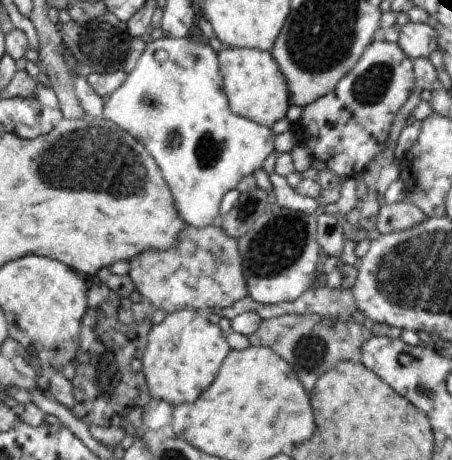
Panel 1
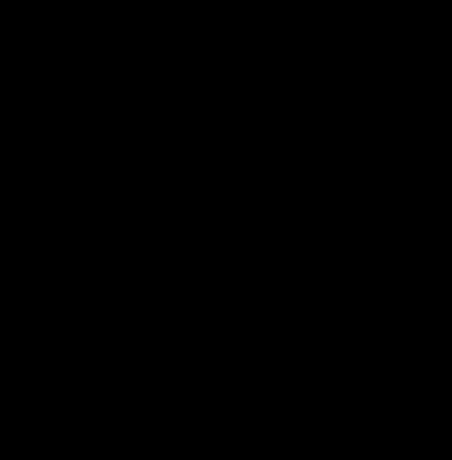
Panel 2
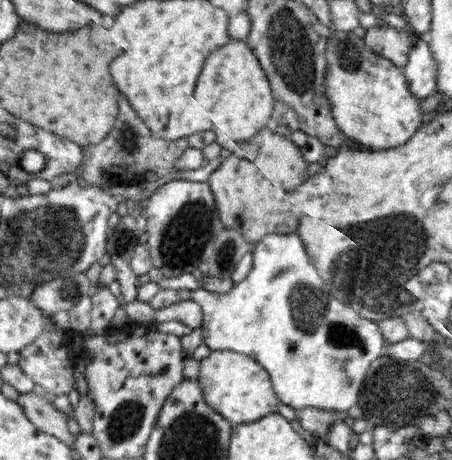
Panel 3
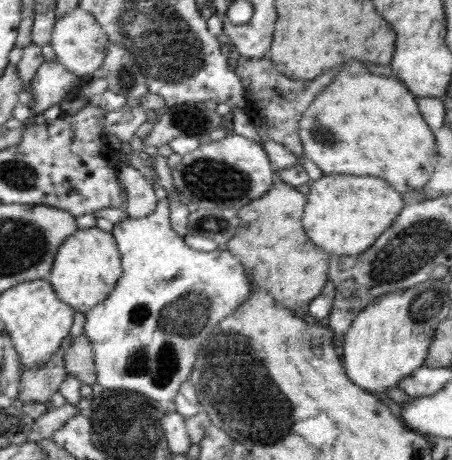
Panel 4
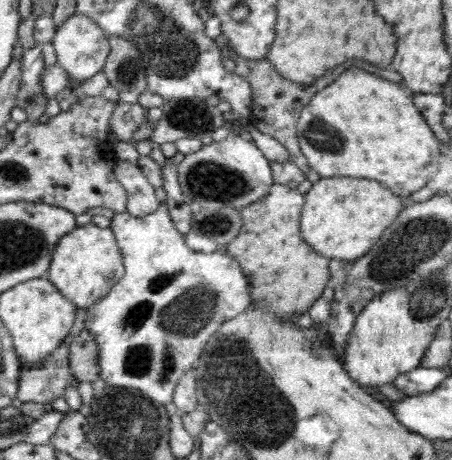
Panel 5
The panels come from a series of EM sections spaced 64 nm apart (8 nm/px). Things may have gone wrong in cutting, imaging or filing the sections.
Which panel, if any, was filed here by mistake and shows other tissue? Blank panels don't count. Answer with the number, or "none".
none

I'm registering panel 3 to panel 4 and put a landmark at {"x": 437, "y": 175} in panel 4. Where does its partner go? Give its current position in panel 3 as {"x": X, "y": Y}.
{"x": 225, "y": 3}

